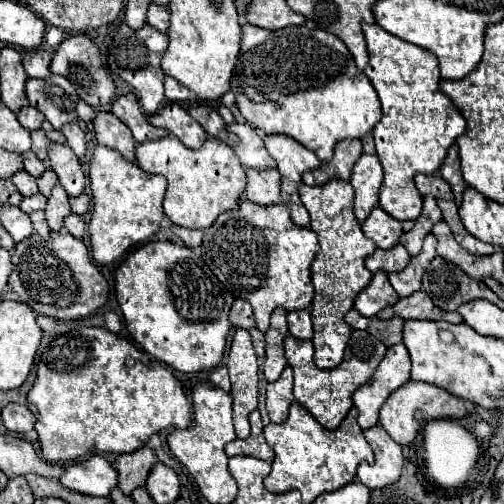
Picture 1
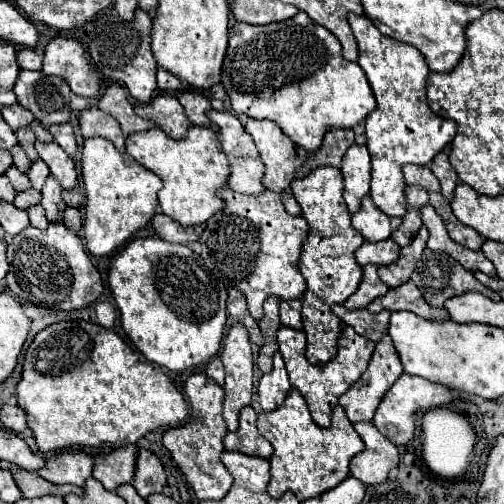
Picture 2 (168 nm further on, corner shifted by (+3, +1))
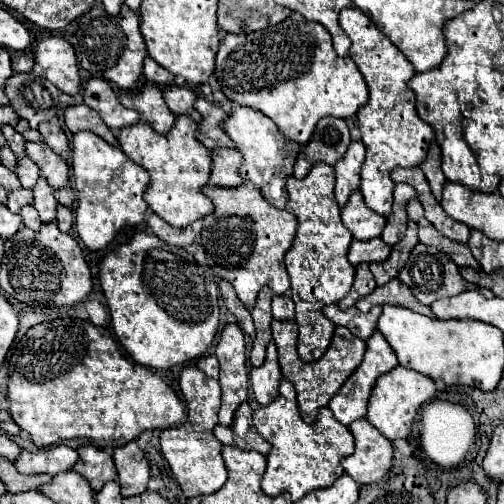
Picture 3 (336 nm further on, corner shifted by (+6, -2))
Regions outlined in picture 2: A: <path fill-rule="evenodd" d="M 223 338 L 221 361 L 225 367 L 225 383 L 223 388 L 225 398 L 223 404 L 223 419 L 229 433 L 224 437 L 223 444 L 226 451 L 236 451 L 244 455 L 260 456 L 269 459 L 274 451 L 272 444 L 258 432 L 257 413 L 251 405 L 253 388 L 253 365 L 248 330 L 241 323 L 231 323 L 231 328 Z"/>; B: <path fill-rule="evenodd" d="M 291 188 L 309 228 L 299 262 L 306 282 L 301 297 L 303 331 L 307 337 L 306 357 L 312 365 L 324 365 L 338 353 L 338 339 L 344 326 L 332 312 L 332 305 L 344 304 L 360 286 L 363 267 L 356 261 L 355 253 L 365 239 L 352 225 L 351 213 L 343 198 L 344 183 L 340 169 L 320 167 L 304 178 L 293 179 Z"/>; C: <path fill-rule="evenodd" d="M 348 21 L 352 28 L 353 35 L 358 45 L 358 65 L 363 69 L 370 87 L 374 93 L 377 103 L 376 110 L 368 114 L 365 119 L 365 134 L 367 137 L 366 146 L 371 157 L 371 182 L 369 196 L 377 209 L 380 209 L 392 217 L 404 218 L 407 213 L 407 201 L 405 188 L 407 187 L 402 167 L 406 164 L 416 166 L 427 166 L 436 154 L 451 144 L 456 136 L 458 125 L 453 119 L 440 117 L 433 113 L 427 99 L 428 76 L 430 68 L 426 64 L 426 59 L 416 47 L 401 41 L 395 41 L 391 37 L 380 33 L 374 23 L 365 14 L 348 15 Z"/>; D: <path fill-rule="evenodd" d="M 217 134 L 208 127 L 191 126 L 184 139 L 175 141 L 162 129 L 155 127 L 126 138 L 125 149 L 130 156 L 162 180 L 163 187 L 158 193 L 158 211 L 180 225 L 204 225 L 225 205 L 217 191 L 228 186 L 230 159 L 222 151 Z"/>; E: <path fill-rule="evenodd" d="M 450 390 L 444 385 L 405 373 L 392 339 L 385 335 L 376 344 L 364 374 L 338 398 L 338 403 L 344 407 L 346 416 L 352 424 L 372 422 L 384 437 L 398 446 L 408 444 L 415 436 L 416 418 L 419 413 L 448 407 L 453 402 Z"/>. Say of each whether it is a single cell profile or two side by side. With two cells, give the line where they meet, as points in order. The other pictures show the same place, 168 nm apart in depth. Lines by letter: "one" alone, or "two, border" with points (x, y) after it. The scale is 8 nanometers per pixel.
A: two, border (249, 405), (244, 406), (240, 410), (238, 426), (229, 432)
B: one
C: one
D: one
E: two, border (404, 372), (387, 389), (377, 405), (371, 421)

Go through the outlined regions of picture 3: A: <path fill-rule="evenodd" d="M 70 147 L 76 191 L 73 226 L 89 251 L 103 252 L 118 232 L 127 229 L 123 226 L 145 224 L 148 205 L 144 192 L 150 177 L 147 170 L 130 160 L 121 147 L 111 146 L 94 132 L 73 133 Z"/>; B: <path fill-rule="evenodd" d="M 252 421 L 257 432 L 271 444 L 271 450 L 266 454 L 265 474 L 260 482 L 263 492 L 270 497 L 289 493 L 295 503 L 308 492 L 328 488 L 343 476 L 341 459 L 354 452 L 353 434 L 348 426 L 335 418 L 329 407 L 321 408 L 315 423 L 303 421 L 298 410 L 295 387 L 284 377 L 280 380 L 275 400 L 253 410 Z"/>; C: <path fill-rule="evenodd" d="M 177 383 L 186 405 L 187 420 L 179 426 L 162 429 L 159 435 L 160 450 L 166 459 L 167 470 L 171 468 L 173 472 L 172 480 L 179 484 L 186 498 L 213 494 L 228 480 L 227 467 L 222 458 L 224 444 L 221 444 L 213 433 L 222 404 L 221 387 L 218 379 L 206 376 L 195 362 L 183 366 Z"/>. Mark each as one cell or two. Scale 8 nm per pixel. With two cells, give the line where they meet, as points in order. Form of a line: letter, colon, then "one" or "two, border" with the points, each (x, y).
A: one
B: one
C: one

